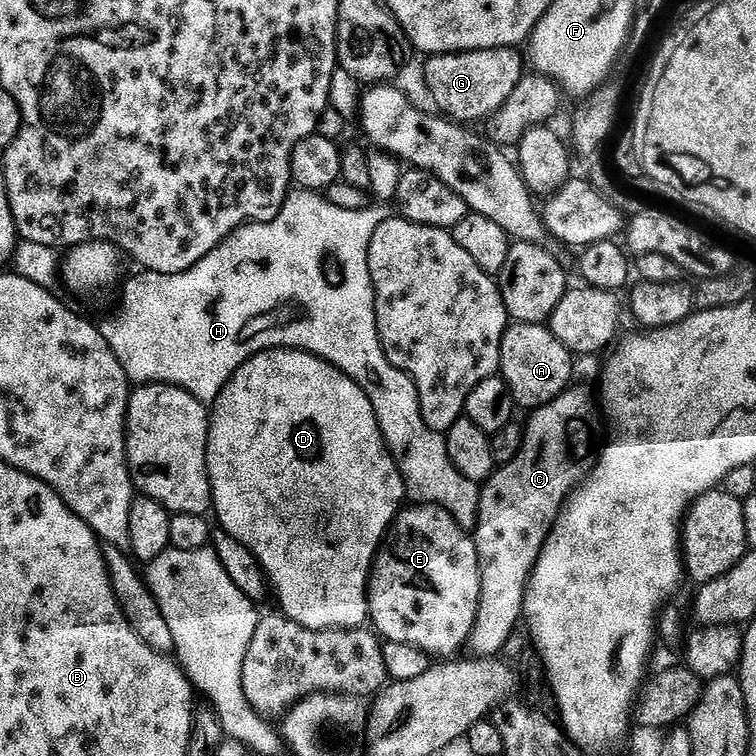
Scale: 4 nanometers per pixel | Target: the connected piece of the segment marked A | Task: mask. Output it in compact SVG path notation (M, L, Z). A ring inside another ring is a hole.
M541 324L509 325L500 342L500 376L509 399L515 404L535 410L567 391L572 374L571 351L553 337L549 327Z

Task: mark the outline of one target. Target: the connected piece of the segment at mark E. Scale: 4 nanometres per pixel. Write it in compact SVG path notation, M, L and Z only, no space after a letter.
M423 502L415 505L417 508L405 507L396 513L396 519L392 521L391 529L383 541L382 547L377 551L376 559L372 561L372 570L368 577L368 618L371 627L385 641L392 644L405 644L408 648L417 648L420 652L425 652L432 658L452 658L456 651L465 647L468 635L472 633L472 626L476 621L476 606L480 601L480 559L476 553L476 541L465 529L454 522L454 518L445 508L440 508L436 504L425 504Z

